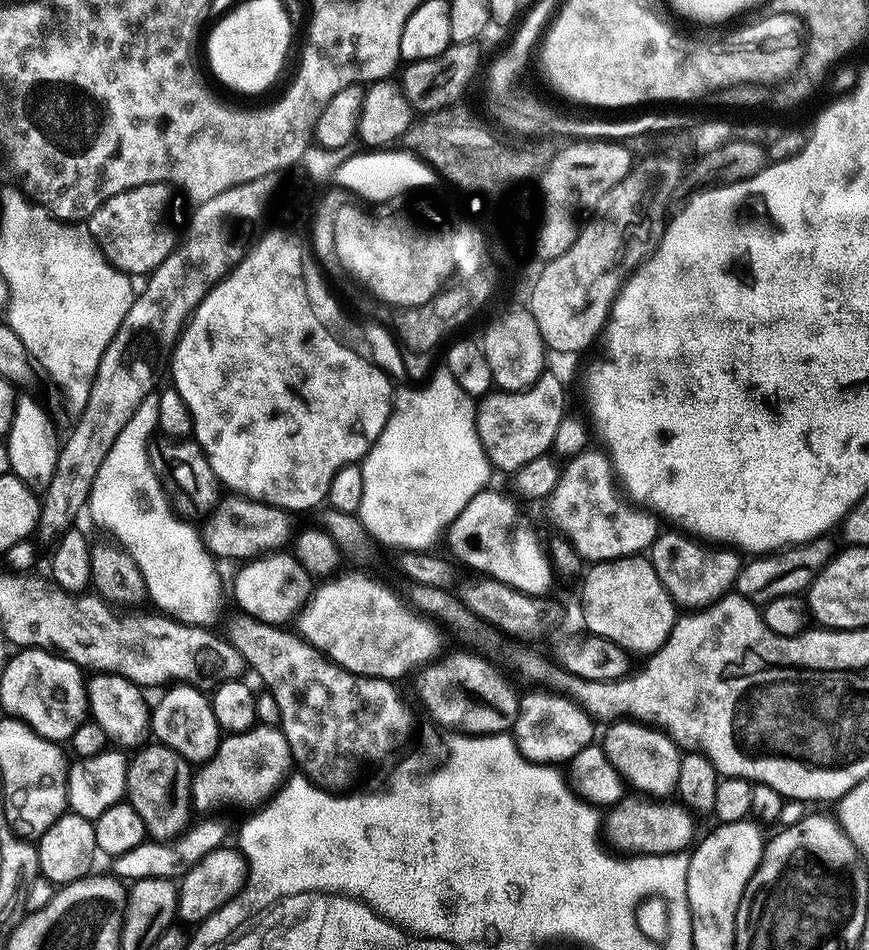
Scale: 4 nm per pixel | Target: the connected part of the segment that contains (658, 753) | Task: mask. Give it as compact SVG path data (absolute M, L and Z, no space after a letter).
M626 719L609 723L605 728L608 729L602 732L604 756L623 783L636 791L633 793L648 798L668 798L675 793L682 752L667 732Z

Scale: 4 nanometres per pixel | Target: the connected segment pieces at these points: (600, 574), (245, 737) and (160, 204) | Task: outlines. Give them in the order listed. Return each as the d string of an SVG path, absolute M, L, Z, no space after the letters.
M647 555L623 556L617 560L593 563L580 588L580 612L587 631L614 642L629 653L657 652L676 625L678 609L668 592L658 582L651 559Z
M257 726L255 728L250 729L248 732L234 732L228 735L225 735L223 739L221 739L220 746L216 751L215 755L208 760L208 763L203 765L193 775L192 778L192 807L195 809L197 813L200 814L216 814L216 811L219 808L254 808L250 810L260 810L264 808L266 804L276 795L277 792L280 791L281 788L284 787L290 773L293 771L294 765L292 763L292 755L290 754L290 746L286 742L286 738L284 737L284 733L280 731L279 727L276 726Z
M143 184L138 188L122 190L113 196L106 196L100 204L88 215L86 227L92 235L92 241L100 249L101 255L109 261L118 271L127 272L133 278L150 274L164 260L168 259L178 247L178 236L172 233L168 225L168 192L166 184Z

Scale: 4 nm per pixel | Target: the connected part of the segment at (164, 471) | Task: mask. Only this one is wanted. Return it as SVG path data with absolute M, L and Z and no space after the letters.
M188 438L177 441L165 439L163 443L157 443L151 449L152 469L160 480L160 485L164 487L164 494L172 505L172 511L189 522L206 518L222 499L222 485L216 479L206 454L199 444Z

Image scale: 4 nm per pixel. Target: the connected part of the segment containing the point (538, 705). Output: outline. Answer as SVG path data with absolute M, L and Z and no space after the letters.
M528 694L520 701L520 713L512 723L510 735L518 750L530 762L564 766L597 739L598 728L588 713L559 694Z

